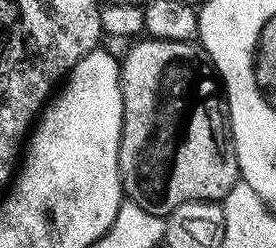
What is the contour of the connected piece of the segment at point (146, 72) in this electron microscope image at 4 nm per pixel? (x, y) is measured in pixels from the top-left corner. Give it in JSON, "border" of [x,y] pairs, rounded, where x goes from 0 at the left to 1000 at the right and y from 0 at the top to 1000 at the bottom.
{"border":[[[540,145],[518,149],[518,169],[500,169],[467,190],[435,234],[435,310],[442,319],[442,544],[428,585],[428,718],[442,734],[442,762],[467,810],[507,823],[522,855],[583,863],[591,871],[623,859],[652,823],[670,815],[783,815],[826,790],[826,774],[862,726],[862,633],[848,609],[848,560],[833,548],[826,460],[819,440],[819,383],[790,282],[775,270],[775,246],[757,218],[732,198],[714,165],[627,169],[623,161],[565,157]]]}

